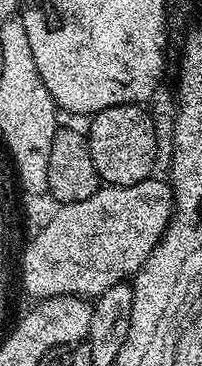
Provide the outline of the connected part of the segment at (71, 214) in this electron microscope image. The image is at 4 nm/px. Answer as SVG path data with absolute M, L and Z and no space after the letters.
M150 177L139 181L135 185L127 185L126 187L111 187L108 185L98 186L97 192L91 197L87 197L87 201L75 201L74 203L66 203L58 206L57 212L42 225L38 231L32 236L30 245L28 246L28 255L26 255L25 269L19 274L19 281L25 286L25 291L29 295L34 295L34 300L42 301L45 299L55 299L60 295L79 295L82 297L96 297L103 294L107 289L124 284L126 281L132 280L137 272L141 270L142 265L151 257L151 253L159 245L159 241L165 235L166 229L169 227L169 221L173 217L173 189L169 186L164 178Z

